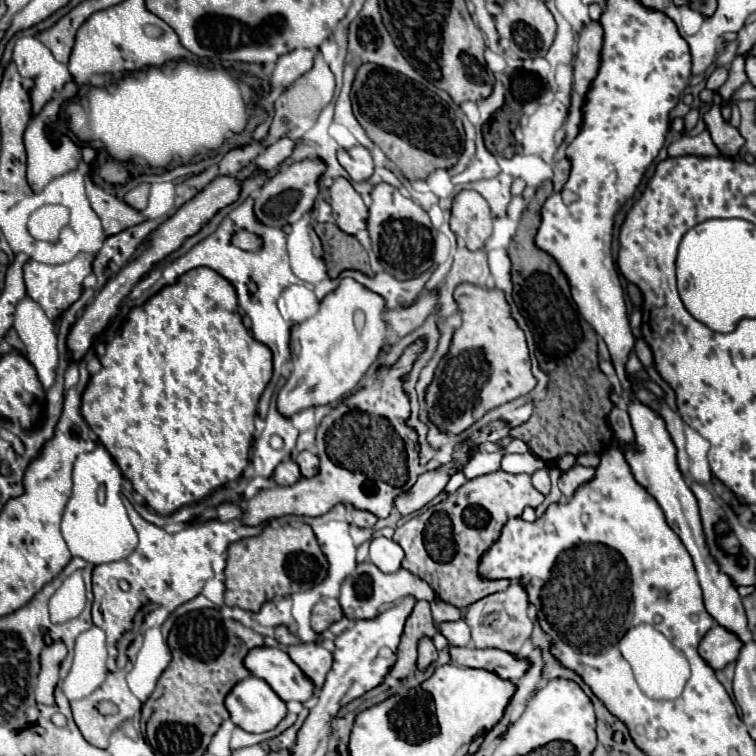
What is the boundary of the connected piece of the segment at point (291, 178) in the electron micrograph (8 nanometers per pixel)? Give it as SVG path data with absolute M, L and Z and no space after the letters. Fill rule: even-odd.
M316 158L294 162L286 170L276 172L270 180L266 180L260 196L254 200L254 214L258 222L274 228L282 228L286 224L298 222L306 212L312 210L314 198L318 196L318 178L322 172L324 172L324 164Z

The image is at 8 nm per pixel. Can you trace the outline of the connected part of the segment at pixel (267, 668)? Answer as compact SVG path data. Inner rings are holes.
M276 646L252 648L244 658L244 666L254 676L266 680L270 688L286 702L306 702L314 694L314 684L292 662L286 650L280 650Z

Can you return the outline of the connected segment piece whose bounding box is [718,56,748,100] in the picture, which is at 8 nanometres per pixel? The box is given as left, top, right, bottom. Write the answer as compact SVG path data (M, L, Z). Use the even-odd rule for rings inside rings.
M736 56L734 58L734 62L732 62L732 66L730 66L730 76L728 76L728 80L722 86L720 86L720 90L718 90L718 94L724 100L728 100L730 96L732 96L732 92L736 90L736 88L740 88L748 78L746 78L746 72L744 72L744 58L746 56Z

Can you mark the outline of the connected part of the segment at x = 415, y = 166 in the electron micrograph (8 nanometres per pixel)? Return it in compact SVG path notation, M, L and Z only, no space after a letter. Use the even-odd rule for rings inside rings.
M362 64L356 70L352 92L352 110L360 126L366 130L368 138L402 170L402 174L408 180L426 180L426 176L438 168L450 168L458 162L462 150L464 150L464 128L462 128L462 116L458 108L450 106L446 100L442 100L436 92L428 90L426 86L406 78L400 72L376 66L376 64Z

